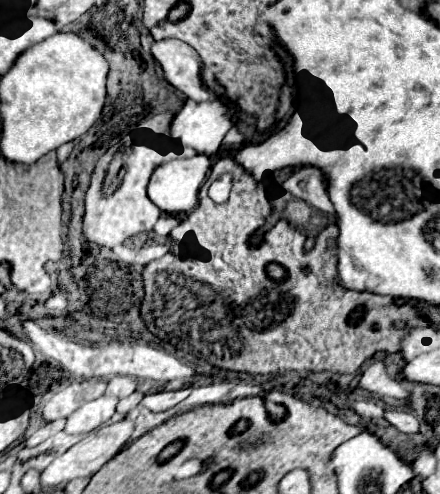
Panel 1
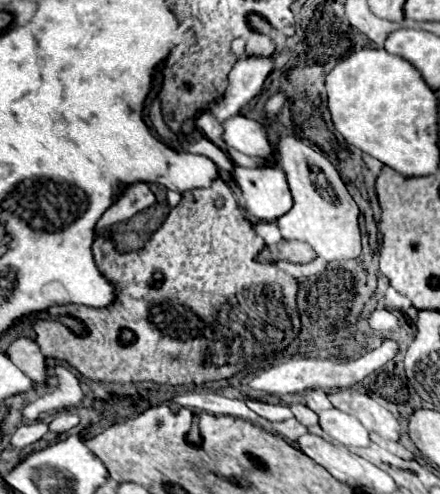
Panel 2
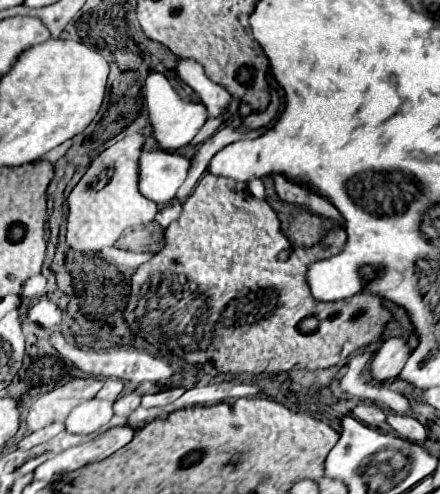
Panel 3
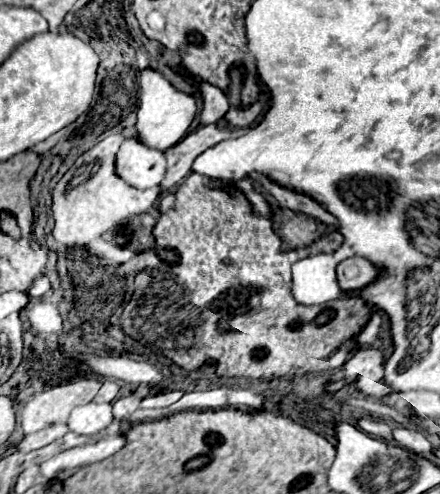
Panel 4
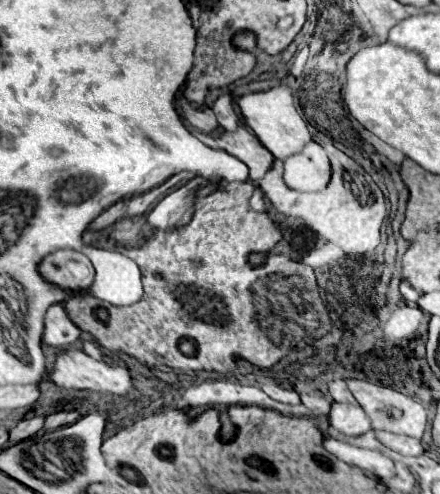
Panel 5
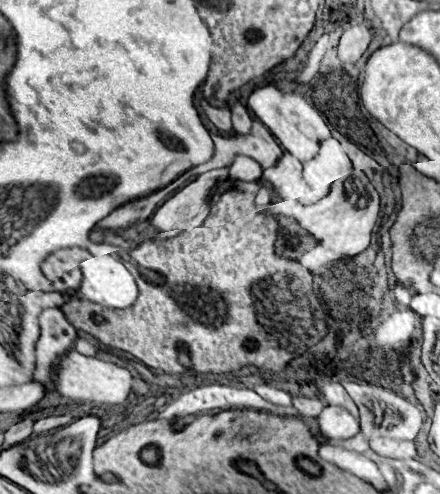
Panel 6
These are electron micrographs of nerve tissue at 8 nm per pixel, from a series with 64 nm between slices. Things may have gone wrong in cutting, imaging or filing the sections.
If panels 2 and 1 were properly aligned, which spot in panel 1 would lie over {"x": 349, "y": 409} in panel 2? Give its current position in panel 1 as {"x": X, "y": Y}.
{"x": 84, "y": 397}

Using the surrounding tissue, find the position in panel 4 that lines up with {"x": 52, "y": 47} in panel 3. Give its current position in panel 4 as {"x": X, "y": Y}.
{"x": 49, "y": 38}

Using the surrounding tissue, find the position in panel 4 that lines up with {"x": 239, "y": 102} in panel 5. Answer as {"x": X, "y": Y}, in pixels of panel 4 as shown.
{"x": 195, "y": 99}

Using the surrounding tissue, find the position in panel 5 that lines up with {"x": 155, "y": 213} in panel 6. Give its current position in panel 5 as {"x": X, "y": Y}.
{"x": 146, "y": 216}

